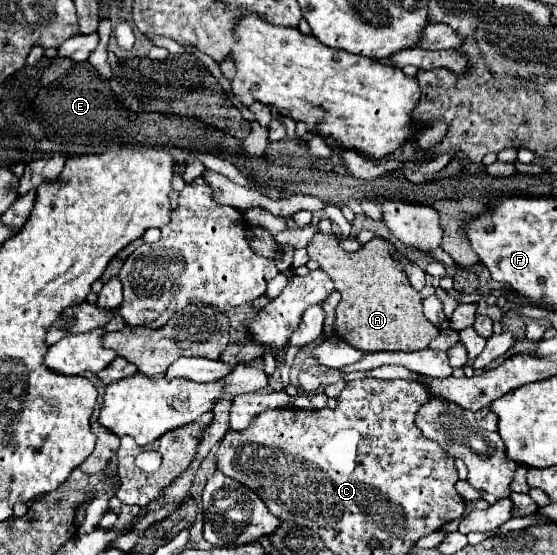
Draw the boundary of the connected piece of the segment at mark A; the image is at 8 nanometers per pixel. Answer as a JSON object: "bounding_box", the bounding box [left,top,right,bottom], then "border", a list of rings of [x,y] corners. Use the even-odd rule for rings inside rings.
{"bounding_box":[308,232,438,352],"border":[[[322,232],[310,240],[308,256],[332,278],[336,290],[342,294],[336,306],[334,328],[346,344],[360,352],[414,352],[428,348],[438,330],[422,314],[420,292],[414,290],[406,274],[390,256],[392,244],[388,240],[370,240],[358,252],[344,252],[340,240]]]}

